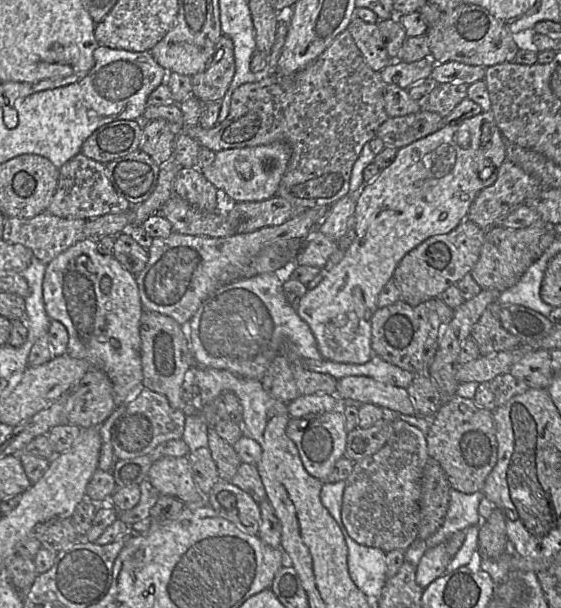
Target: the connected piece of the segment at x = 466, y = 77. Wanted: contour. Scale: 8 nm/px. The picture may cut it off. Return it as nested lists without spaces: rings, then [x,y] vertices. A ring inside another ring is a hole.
[[[456,61],[436,63],[430,74],[430,80],[433,83],[464,83],[470,85],[479,80],[484,80],[486,68]]]

